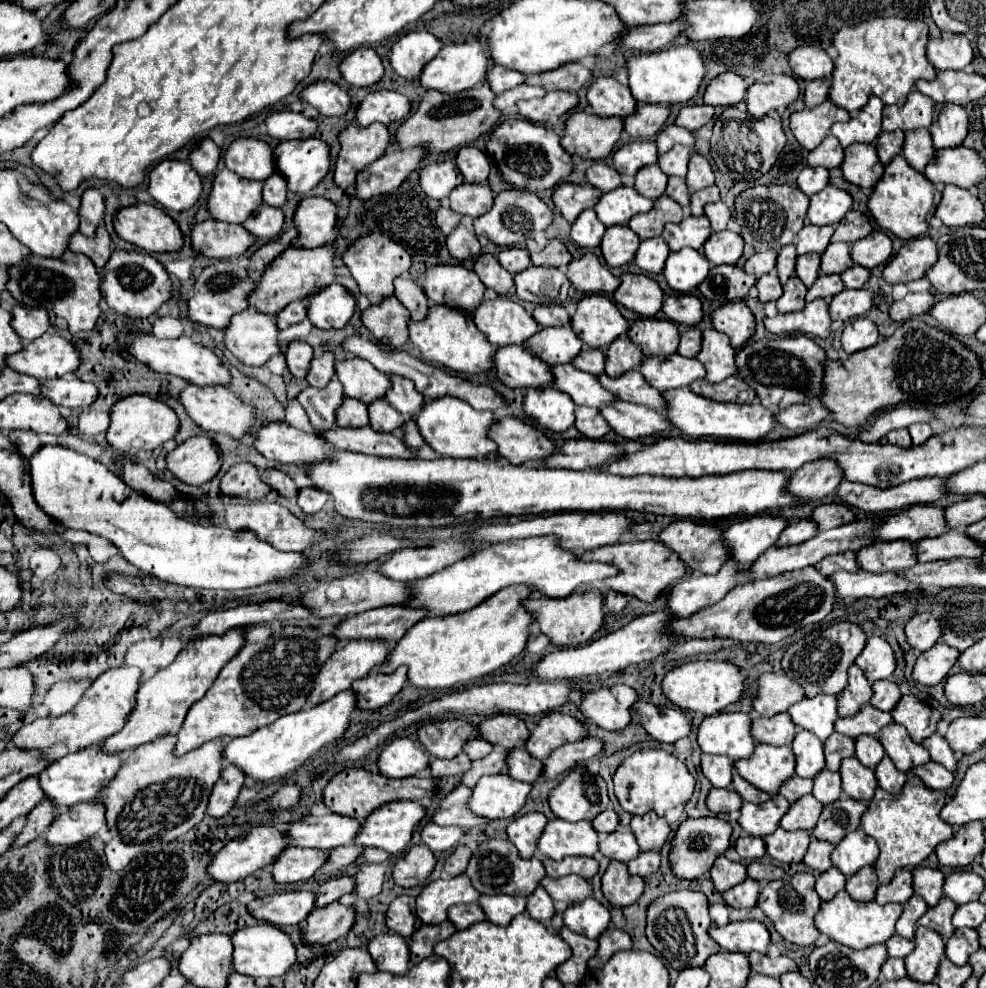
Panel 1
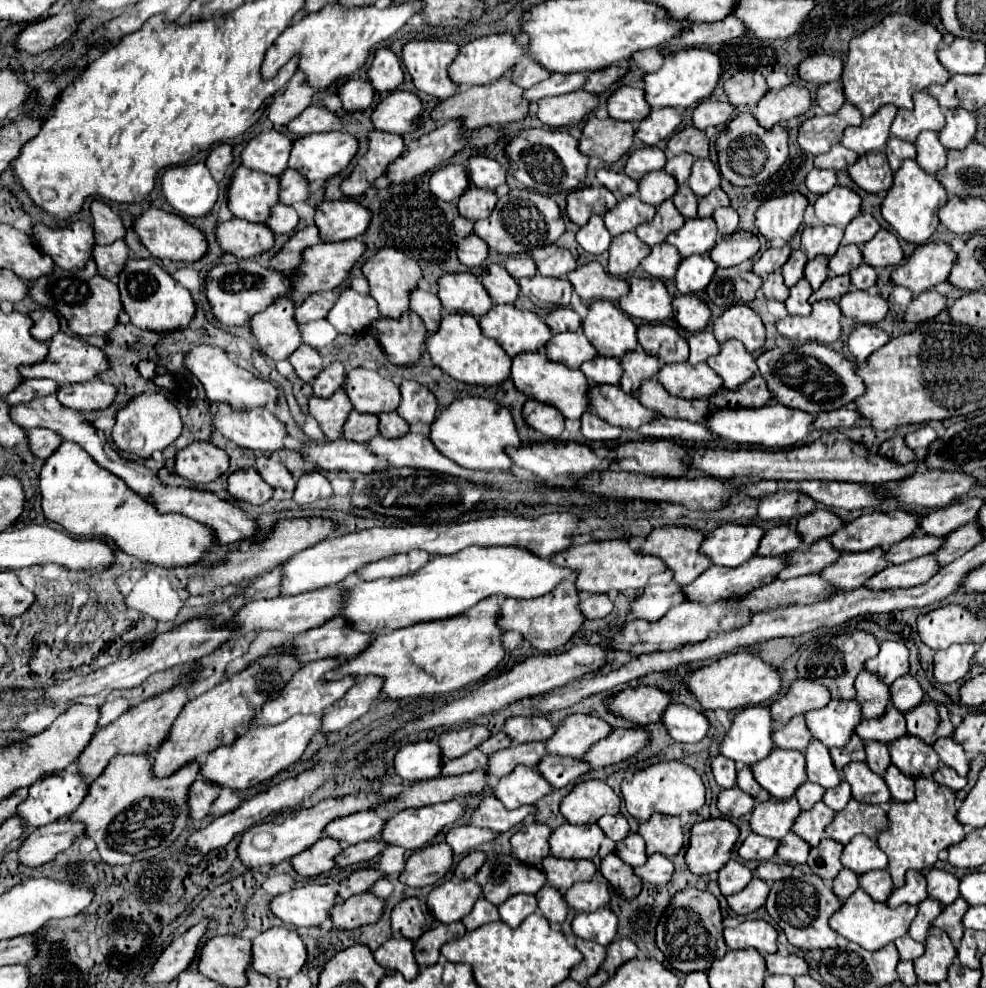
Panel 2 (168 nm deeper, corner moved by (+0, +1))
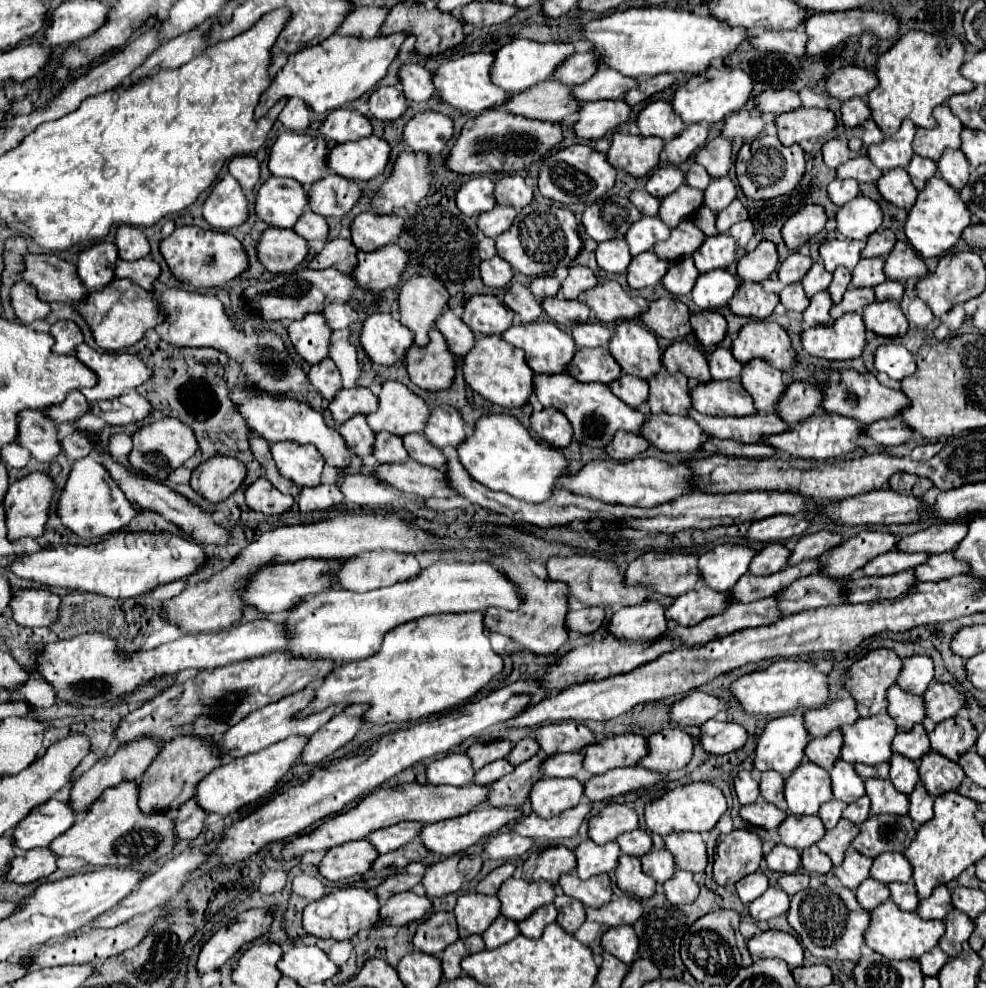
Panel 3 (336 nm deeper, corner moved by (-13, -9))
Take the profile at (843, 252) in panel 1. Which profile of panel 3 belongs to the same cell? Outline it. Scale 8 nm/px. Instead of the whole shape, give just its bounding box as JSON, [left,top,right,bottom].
[853,258,885,286]

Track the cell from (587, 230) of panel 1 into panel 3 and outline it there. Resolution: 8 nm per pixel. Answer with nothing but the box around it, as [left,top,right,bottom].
[597,238,631,274]

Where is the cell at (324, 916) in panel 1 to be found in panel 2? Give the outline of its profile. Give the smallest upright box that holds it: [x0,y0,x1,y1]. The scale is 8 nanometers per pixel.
[332,892,386,930]

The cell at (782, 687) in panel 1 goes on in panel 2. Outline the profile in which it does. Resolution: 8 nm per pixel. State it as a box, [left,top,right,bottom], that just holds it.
[770,680,830,722]

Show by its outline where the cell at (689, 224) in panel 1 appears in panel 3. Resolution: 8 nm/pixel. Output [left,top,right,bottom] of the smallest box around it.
[691,234,735,272]

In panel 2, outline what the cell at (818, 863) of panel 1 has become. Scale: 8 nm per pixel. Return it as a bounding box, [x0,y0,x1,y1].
[808,838,844,880]

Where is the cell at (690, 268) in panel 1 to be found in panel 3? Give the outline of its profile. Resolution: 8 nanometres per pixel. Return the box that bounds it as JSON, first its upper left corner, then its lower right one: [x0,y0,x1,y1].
[691,270,739,310]

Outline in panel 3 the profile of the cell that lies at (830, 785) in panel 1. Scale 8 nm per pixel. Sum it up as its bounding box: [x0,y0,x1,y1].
[843,796,869,824]

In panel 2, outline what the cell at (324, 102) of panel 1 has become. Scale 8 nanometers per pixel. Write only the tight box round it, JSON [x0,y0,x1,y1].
[338,78,376,112]

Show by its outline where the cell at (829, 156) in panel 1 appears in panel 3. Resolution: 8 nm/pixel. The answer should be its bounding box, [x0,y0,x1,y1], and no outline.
[837,156,881,182]

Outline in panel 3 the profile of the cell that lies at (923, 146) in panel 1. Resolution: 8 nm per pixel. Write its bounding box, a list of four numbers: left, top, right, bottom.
[937,150,969,190]

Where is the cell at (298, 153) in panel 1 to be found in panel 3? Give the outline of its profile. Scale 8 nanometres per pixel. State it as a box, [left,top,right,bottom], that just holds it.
[327,136,389,182]

